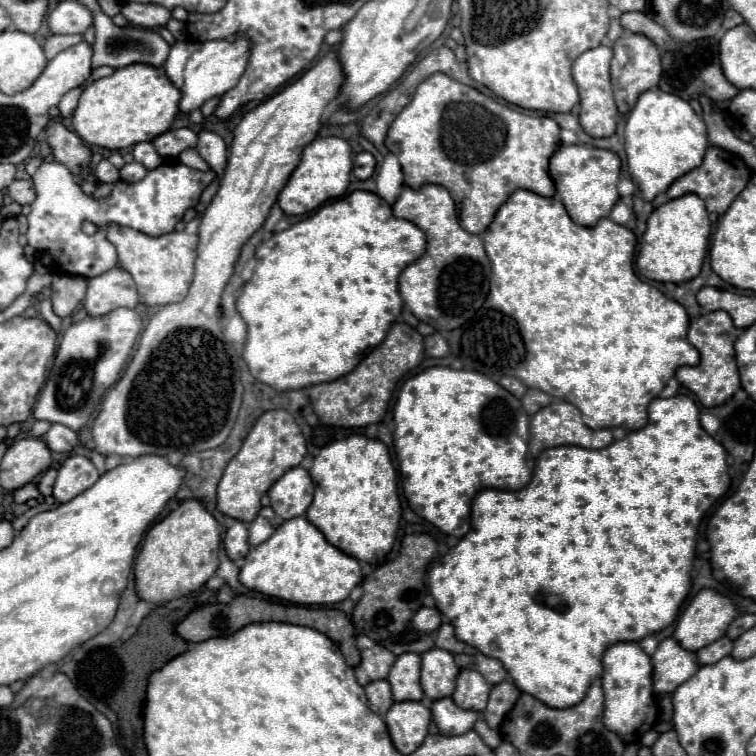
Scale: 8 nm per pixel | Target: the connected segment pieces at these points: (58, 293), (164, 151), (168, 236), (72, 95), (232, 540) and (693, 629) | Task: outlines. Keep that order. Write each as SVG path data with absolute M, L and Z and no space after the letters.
M53 275L51 301L59 317L69 317L73 309L83 301L87 289L87 279L79 275Z
M171 129L155 137L153 145L161 157L177 157L181 151L197 145L197 133L191 129Z
M199 217L187 223L185 231L177 233L165 233L159 237L149 237L141 231L121 227L121 225L109 225L107 239L117 247L119 253L119 265L133 275L133 281L137 285L139 301L147 307L153 305L169 305L177 303L187 295L189 283L193 279L193 263L195 263L195 249L197 249L197 227Z
M75 87L63 95L63 99L59 101L59 109L61 109L63 117L69 117L73 113L73 109L77 107L77 99L79 99L81 91L83 91L83 87Z
M235 521L227 533L225 533L225 539L223 539L223 545L225 545L225 551L227 551L227 557L231 561L243 561L245 555L249 553L249 541L247 541L247 525L241 523L241 521Z
M701 589L679 617L673 637L687 651L699 651L723 637L735 617L737 607L729 597L715 589Z

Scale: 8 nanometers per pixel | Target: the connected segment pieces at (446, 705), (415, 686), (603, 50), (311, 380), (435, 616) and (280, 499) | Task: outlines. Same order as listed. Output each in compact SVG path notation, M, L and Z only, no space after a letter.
M449 697L433 701L431 713L433 713L433 721L439 727L441 735L461 735L465 731L471 731L475 721L479 719L477 711L461 709Z
M403 653L397 657L387 677L393 689L395 701L423 699L423 689L419 685L419 671L421 671L421 657L417 653Z
M595 47L585 51L573 61L573 81L579 89L579 123L583 131L591 137L611 137L615 133L615 117L617 117L617 105L611 91L611 79L609 79L609 63L613 59L613 51L609 47Z
M355 191L345 199L325 203L313 215L301 219L299 223L291 225L289 229L279 231L273 237L269 237L267 241L263 241L255 253L255 257L257 257L255 273L253 273L251 281L245 283L243 293L237 299L237 311L243 317L243 321L247 323L247 343L243 349L243 359L251 371L251 375L255 379L259 379L261 383L271 385L277 391L291 391L291 389L303 389L309 385L317 385L317 383L327 383L327 381L339 379L341 375L347 375L349 371L353 371L353 367L365 357L365 353L369 353L373 347L377 347L385 339L391 323L401 313L403 299L397 291L397 277L409 263L417 261L425 253L425 247L427 247L425 233L411 221L393 217L391 205L385 199L381 199L379 195L369 193L369 191Z
M421 607L417 613L415 613L415 617L413 617L413 627L417 629L417 631L423 631L423 633L433 633L433 631L437 631L439 629L439 625L441 625L441 613L433 607L433 609L429 609L429 607Z
M303 467L289 469L271 489L271 507L281 519L293 519L305 515L313 501L315 485Z

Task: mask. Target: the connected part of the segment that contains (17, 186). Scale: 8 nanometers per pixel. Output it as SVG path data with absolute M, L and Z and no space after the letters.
M15 179L9 187L7 187L7 193L9 197L19 203L19 205L25 205L25 203L33 203L35 201L35 189L33 189L33 183L31 181L23 181L23 179Z

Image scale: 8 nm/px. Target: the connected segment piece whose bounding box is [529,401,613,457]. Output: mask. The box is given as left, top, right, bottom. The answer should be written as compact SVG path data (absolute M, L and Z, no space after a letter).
M553 401L549 403L549 407L543 407L541 411L537 411L531 419L531 427L529 427L529 453L533 457L537 457L541 451L549 449L549 447L559 447L559 445L579 445L579 447L587 447L587 449L601 449L607 447L613 441L611 429L589 429L583 421L581 421L581 413L575 405L567 403L567 401Z

